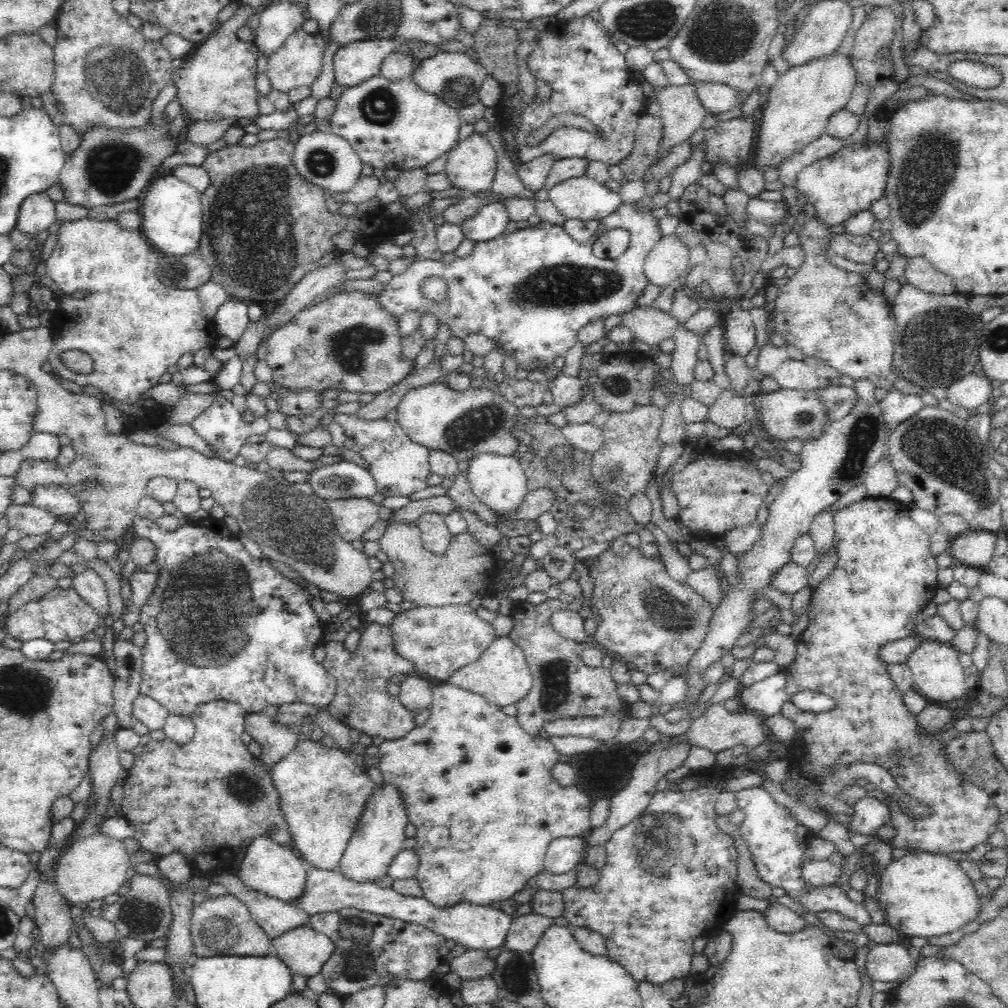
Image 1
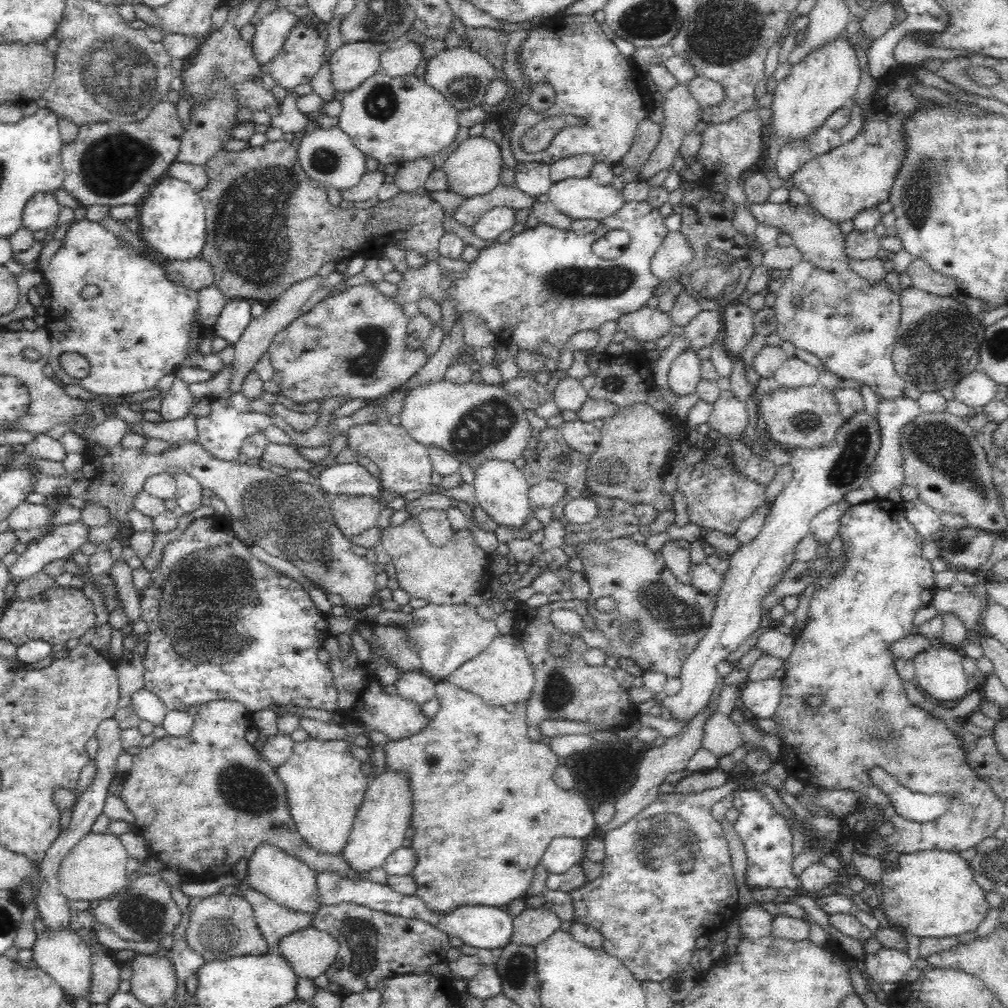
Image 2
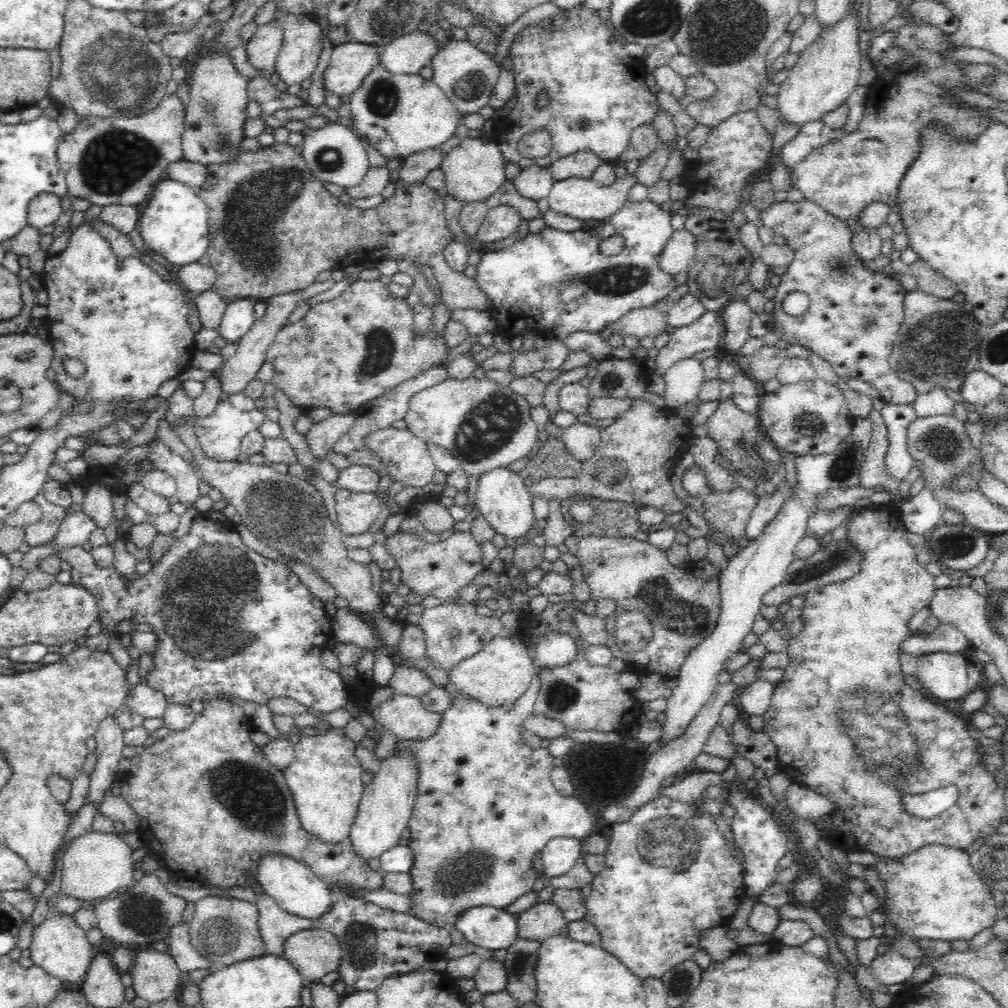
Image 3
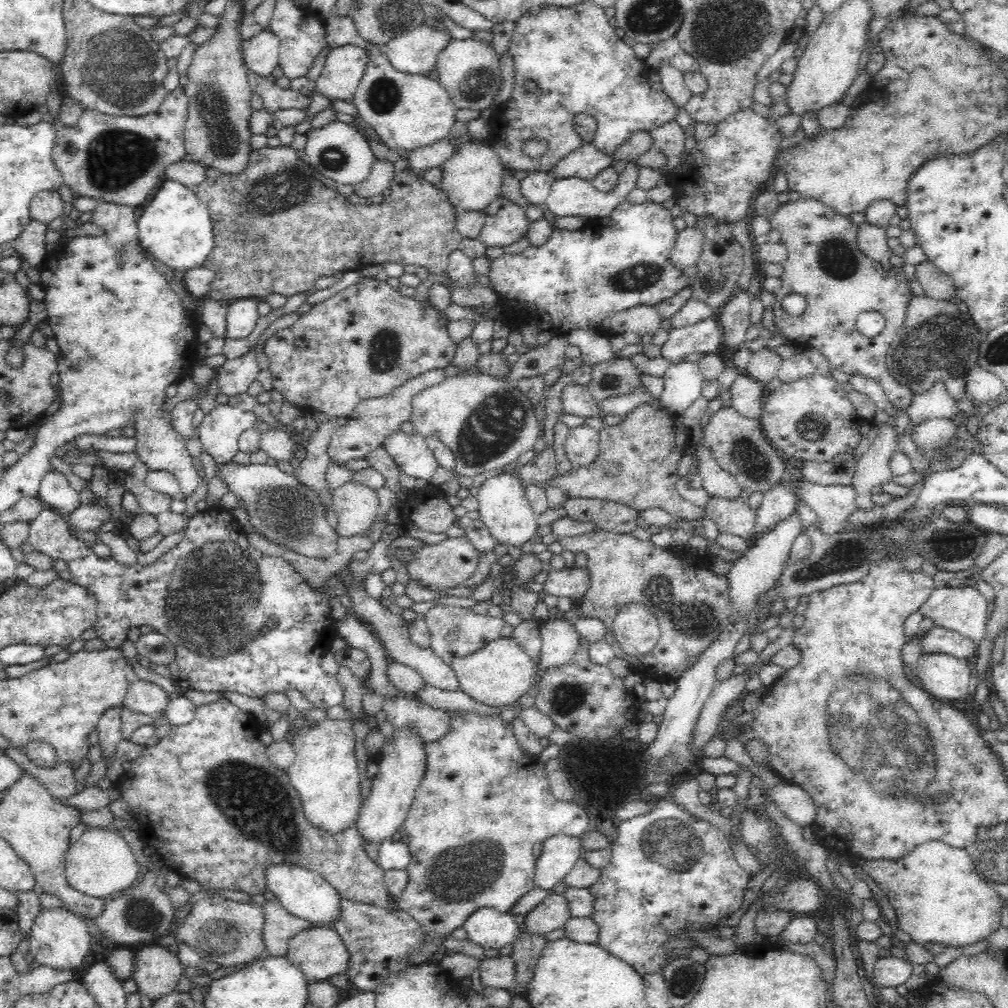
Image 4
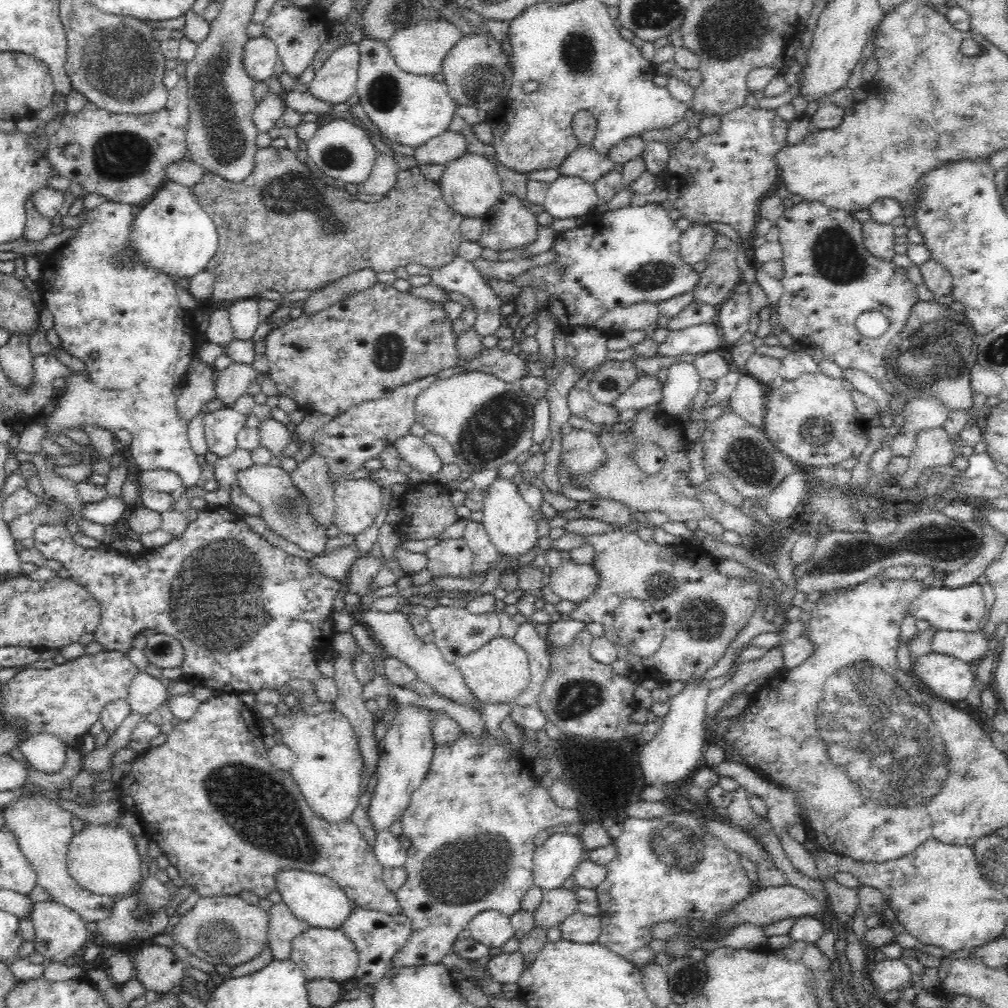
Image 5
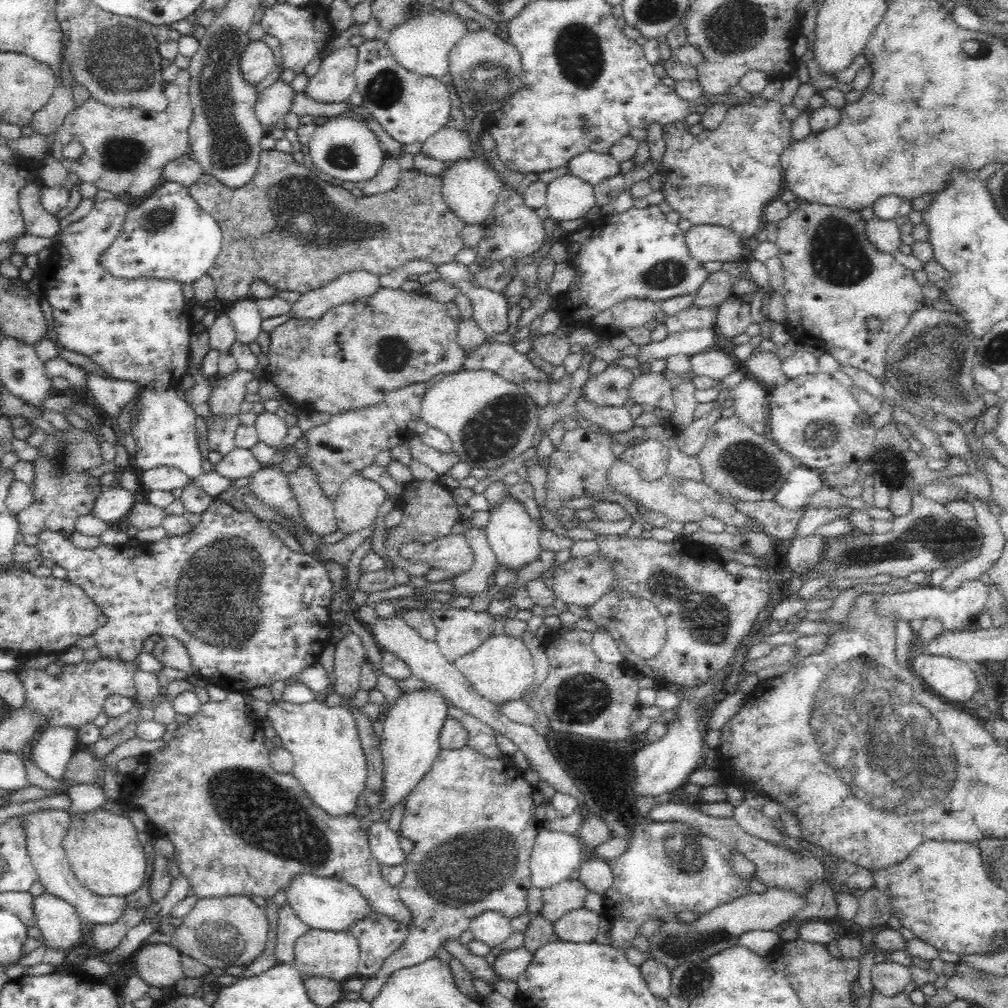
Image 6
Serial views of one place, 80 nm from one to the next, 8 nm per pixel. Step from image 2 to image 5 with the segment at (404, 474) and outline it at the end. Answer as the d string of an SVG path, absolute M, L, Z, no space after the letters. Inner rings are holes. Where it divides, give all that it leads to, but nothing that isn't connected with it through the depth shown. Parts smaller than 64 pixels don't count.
M412 434L400 436L392 442L392 447L400 453L400 457L410 465L410 470L424 472L428 476L436 474L442 468L442 461L432 447L429 447L423 437Z

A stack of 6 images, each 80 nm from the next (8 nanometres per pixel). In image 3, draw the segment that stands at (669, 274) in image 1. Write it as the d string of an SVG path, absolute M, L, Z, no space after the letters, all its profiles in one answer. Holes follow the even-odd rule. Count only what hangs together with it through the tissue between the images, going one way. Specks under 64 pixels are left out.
M685 229L674 231L658 256L660 269L681 279L694 259L696 253L694 244L696 238L690 232Z

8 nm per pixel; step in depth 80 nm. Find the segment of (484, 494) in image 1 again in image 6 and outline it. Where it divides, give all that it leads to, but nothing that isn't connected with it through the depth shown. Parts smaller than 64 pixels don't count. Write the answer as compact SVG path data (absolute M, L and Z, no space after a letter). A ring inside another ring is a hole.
M504 484L504 492L498 504L490 506L488 522L485 526L487 539L490 547L498 559L498 563L506 567L506 569L516 570L519 572L524 566L536 561L540 557L541 532L538 525L524 508L524 503L517 500L511 492L509 486Z

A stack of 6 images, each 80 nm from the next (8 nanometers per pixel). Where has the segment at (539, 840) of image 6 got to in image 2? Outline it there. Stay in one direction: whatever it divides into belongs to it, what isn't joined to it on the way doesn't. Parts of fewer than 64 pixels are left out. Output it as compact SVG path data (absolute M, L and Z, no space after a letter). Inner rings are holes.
M573 837L554 838L542 855L541 864L549 873L562 874L585 857L587 840Z

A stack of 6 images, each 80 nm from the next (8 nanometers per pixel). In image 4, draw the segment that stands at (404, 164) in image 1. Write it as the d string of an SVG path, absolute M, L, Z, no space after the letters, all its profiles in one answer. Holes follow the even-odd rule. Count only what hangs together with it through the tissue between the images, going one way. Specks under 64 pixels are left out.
M330 14L322 19L326 43L330 48L355 44L369 52L368 66L353 95L353 104L361 123L372 129L388 149L412 151L447 138L455 125L457 109L446 89L426 74L395 70L384 53L358 34L350 16Z

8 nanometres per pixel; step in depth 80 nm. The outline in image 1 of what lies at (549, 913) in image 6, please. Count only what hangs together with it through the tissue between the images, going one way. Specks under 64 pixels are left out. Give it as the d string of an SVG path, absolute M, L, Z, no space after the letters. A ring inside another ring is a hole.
M536 913L513 917L508 932L502 942L504 949L514 952L531 952L542 932L552 923L552 918Z

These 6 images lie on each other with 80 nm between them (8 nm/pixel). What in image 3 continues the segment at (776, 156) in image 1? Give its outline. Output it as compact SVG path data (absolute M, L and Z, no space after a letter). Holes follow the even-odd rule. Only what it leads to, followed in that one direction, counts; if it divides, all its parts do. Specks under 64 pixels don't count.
M850 11L842 17L831 29L822 31L816 40L805 48L796 61L796 65L788 71L788 78L780 84L777 95L778 113L782 121L786 124L796 125L800 128L808 122L823 120L824 116L832 110L837 110L840 106L847 104L850 94L853 94L859 86L860 77L860 48L858 47L858 20Z

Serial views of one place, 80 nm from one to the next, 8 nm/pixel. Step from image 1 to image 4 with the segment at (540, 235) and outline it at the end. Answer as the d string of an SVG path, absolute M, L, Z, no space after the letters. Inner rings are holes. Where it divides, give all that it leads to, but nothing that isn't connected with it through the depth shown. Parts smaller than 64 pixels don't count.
M650 199L640 205L622 202L613 214L591 220L587 226L577 230L553 230L540 246L528 246L516 254L504 253L488 258L488 288L498 296L502 306L502 318L511 330L518 329L523 322L540 320L543 313L551 318L553 334L566 334L574 329L596 330L606 317L629 308L646 305L655 306L662 300L674 296L692 282L690 271L676 268L670 261L670 248L676 240L677 231L673 226L672 214L663 206Z

